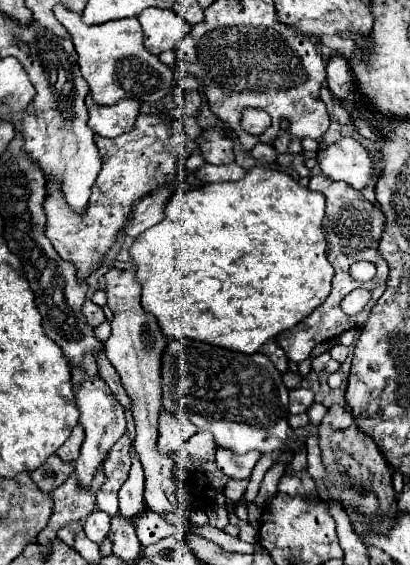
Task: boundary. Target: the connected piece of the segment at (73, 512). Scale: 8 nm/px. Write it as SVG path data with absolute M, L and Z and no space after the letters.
M100 467L98 473L94 475L90 489L82 489L78 485L76 473L72 473L54 493L50 493L54 501L54 511L48 525L38 535L36 543L42 547L50 547L50 543L56 539L56 533L66 523L86 519L90 511L94 511L96 507L96 491L102 487L102 483L104 483L104 469Z

